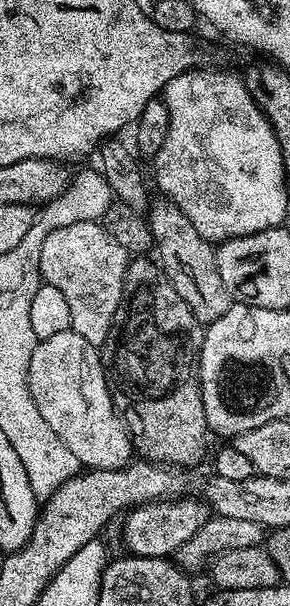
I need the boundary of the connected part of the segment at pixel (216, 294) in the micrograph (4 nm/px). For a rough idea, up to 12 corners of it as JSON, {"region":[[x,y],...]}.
{"region":[[165,197],[148,208],[157,262],[203,325],[232,305],[211,240]]}

